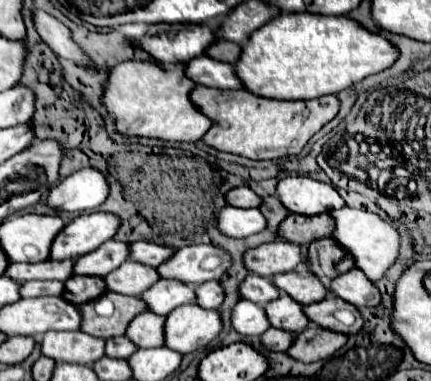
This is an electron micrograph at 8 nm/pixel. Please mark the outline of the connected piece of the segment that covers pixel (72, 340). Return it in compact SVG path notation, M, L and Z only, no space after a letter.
M47 331L41 341L41 355L55 363L91 365L105 353L105 341L83 331Z

